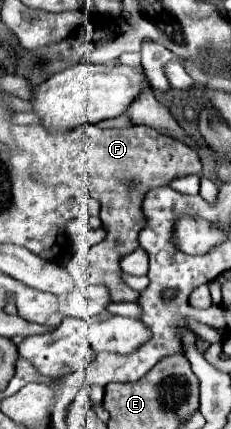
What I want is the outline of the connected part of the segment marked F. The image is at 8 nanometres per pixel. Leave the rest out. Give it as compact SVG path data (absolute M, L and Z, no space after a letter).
M81 125L77 129L69 129L59 135L47 135L45 147L39 149L41 155L35 153L35 173L39 179L49 179L53 173L71 173L79 171L83 175L85 185L89 187L89 193L93 199L101 203L101 221L105 223L107 231L105 239L89 253L97 253L97 263L93 263L95 257L89 257L89 281L87 281L87 259L79 269L75 267L71 271L77 285L85 287L89 283L101 283L111 291L113 301L137 301L139 291L133 291L121 277L121 259L129 253L133 253L139 247L139 231L145 227L145 217L141 213L141 201L145 199L145 193L149 189L169 185L173 177L185 175L185 173L201 173L201 161L197 153L177 143L171 137L159 135L153 127L137 125L131 129L101 129L97 125Z

